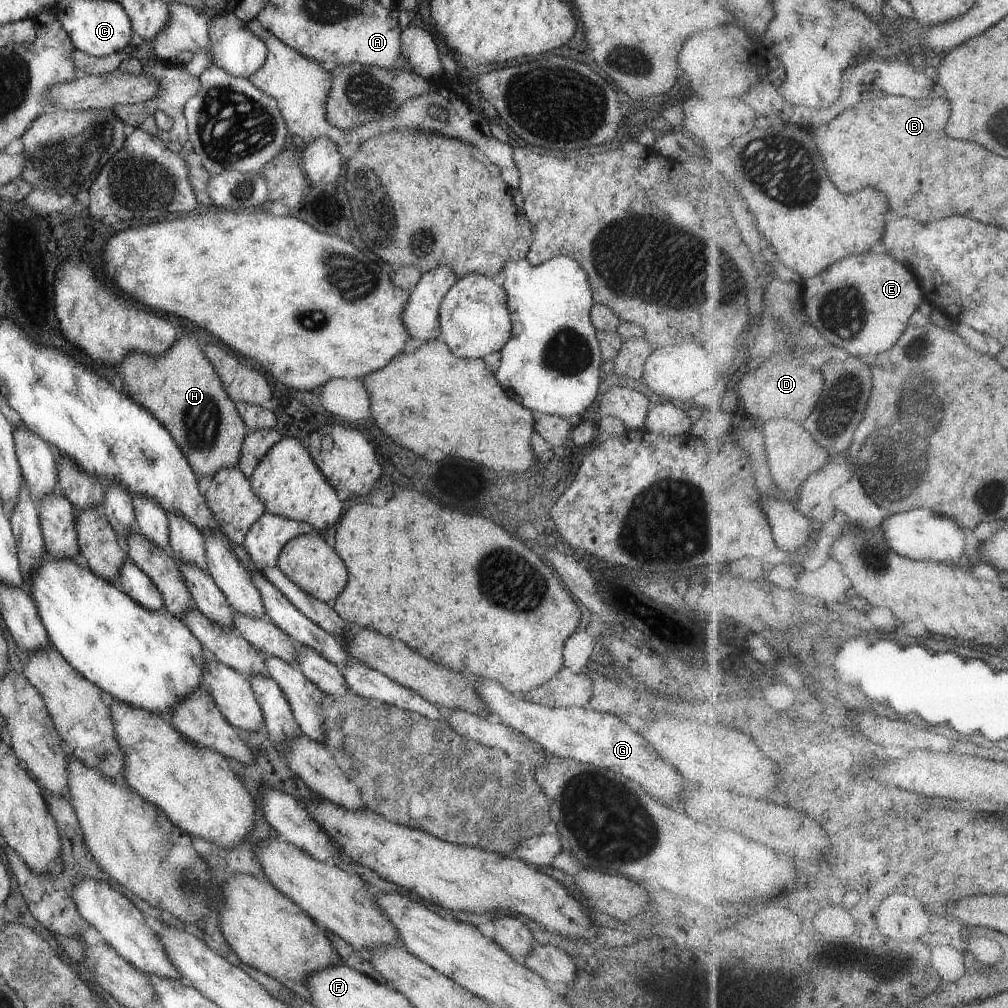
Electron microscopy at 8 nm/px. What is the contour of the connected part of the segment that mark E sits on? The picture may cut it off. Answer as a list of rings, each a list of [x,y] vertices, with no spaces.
[[[851,255],[820,276],[802,282],[806,313],[811,324],[831,344],[843,346],[855,357],[879,356],[897,344],[907,330],[909,318],[925,302],[917,278],[892,256]]]

